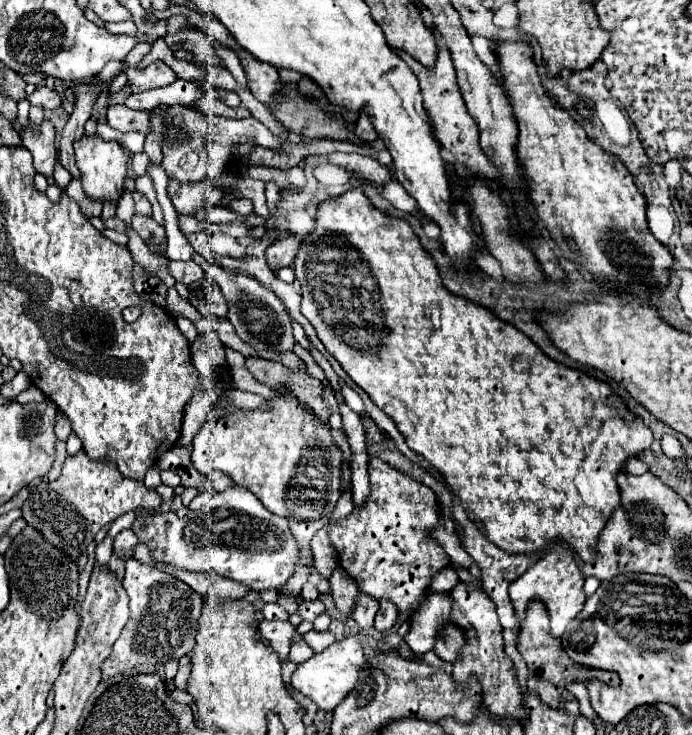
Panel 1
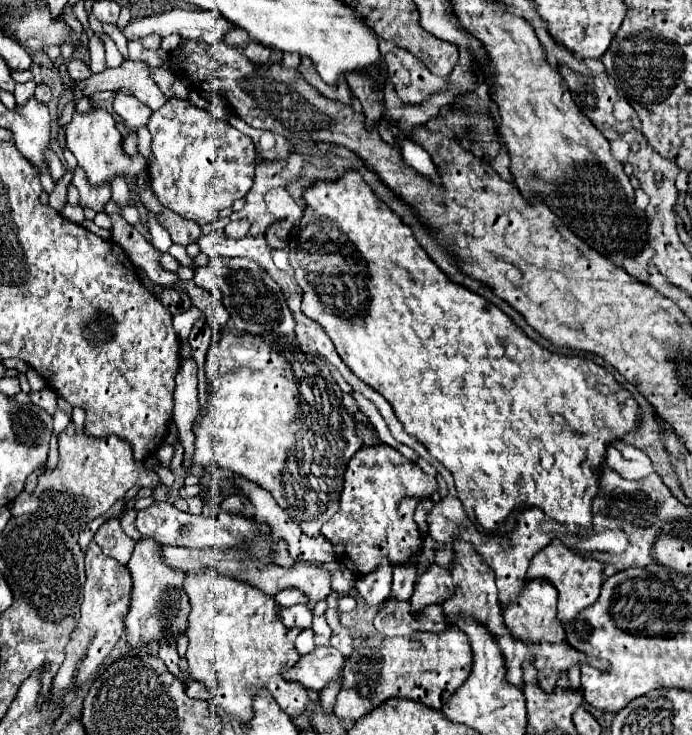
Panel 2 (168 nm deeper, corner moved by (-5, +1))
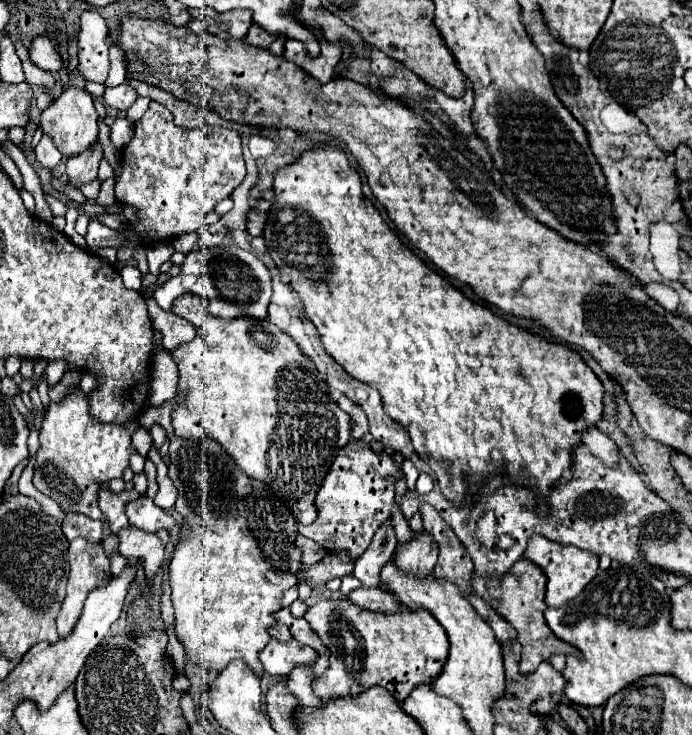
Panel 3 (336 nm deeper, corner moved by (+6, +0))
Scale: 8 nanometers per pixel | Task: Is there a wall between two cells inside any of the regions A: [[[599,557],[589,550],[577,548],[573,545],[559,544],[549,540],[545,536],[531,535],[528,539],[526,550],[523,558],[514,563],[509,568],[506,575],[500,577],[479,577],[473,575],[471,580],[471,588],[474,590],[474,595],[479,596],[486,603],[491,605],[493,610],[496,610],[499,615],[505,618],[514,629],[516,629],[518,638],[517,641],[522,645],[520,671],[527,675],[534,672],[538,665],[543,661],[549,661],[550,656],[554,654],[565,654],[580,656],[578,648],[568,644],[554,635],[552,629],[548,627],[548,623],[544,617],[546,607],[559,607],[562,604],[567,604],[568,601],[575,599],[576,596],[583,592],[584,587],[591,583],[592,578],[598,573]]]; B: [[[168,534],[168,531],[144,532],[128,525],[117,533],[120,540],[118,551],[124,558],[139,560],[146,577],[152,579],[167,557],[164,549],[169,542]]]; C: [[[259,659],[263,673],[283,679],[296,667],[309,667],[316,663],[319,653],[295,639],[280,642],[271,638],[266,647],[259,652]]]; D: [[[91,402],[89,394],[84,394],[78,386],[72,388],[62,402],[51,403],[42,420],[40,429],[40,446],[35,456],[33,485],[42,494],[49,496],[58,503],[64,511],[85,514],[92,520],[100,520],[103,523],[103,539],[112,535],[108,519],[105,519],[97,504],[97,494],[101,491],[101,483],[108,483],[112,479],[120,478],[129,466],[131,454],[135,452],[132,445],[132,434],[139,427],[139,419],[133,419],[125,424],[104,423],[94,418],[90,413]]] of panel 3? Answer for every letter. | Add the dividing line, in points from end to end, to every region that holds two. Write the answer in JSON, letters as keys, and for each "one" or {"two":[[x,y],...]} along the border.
{"A":{"two":[[523,558],[531,560],[545,575],[544,603],[547,606]]},"B":"one","C":"one","D":"one"}

